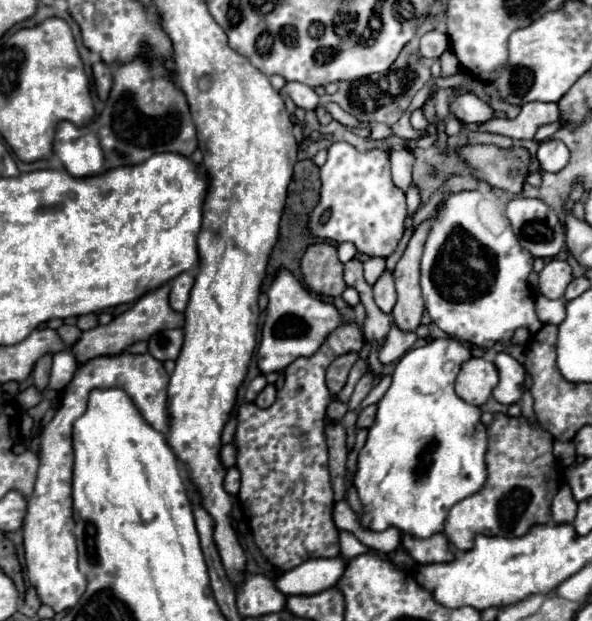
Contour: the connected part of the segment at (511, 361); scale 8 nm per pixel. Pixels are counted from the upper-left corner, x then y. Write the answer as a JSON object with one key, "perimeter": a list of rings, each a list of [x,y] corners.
{"perimeter":[[[499,352],[495,358],[495,366],[499,370],[499,384],[493,390],[493,398],[505,406],[517,404],[523,394],[525,368],[509,354]]]}

